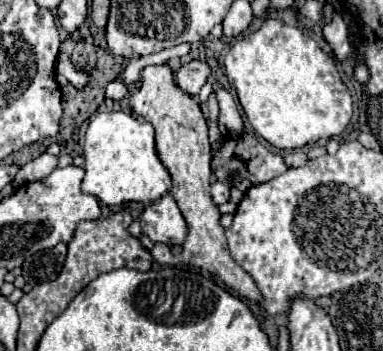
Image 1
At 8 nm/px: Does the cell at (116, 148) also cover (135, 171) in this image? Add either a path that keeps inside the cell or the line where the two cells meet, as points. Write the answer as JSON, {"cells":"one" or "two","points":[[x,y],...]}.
{"cells":"one","points":[[133,149],[141,162]]}

